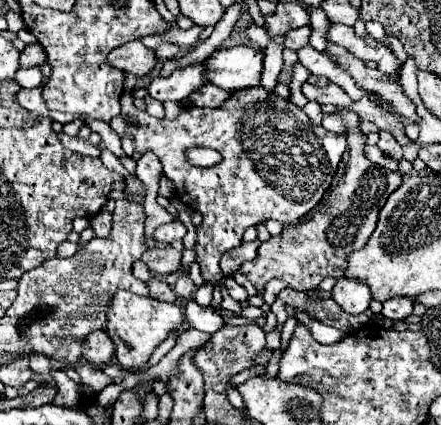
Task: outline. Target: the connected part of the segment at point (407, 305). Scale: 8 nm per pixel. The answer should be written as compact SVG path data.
M389 298L389 302L383 302L383 316L389 320L403 320L413 312L413 300L411 298Z

